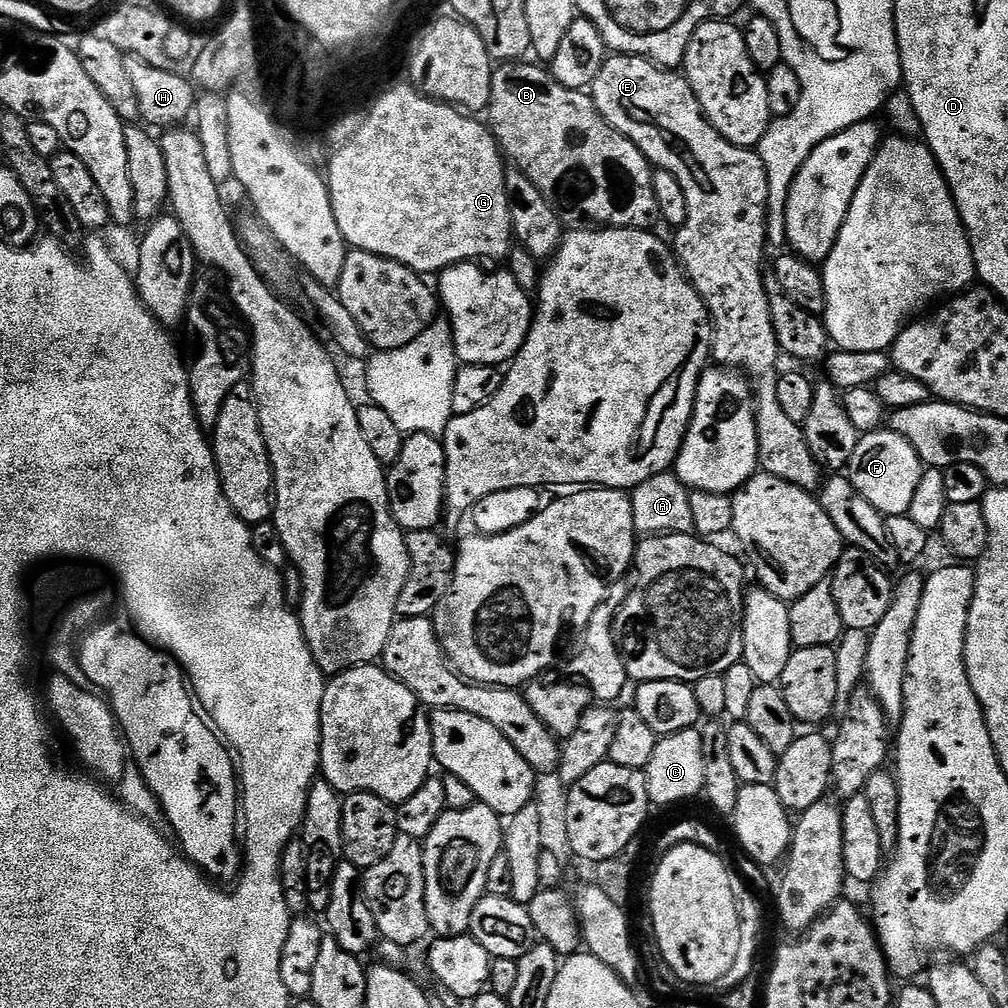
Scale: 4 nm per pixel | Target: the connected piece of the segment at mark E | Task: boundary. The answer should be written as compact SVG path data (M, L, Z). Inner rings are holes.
M609 55L592 79L590 95L598 114L602 114L607 124L614 126L618 134L630 138L630 142L642 150L649 164L670 170L686 193L686 220L681 228L675 229L674 255L708 311L712 325L711 359L729 370L739 370L750 381L756 410L759 467L774 478L782 478L799 488L815 489L822 480L822 465L804 441L802 425L794 422L794 418L786 418L778 403L776 359L781 359L782 353L764 289L764 248L768 244L768 223L764 219L768 213L768 187L766 166L762 166L759 151L739 148L722 138L705 118L687 78L679 71L661 68L645 56Z

